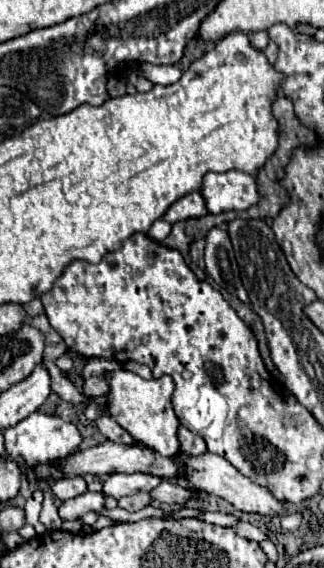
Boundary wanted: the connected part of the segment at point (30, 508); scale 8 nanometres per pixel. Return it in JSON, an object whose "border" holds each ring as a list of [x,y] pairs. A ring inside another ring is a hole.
{"border":[[[37,490],[37,492],[33,492],[33,496],[25,502],[25,506],[23,506],[23,512],[25,512],[25,522],[27,524],[31,524],[33,528],[37,528],[37,532],[39,534],[43,534],[43,524],[39,522],[39,512],[41,512],[41,502],[43,502],[43,492],[41,490]]]}

